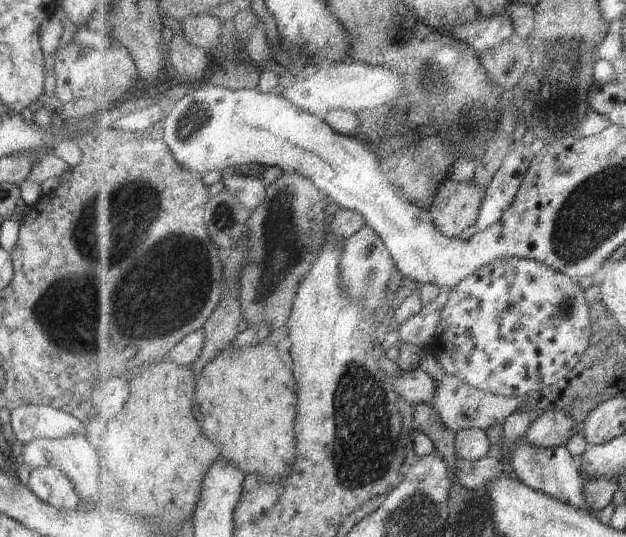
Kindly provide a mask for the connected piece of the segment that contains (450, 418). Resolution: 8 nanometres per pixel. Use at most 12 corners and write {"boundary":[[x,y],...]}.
{"boundary":[[431,350],[419,369],[439,384],[432,404],[454,433],[486,431],[528,395],[495,396],[449,376]]}

